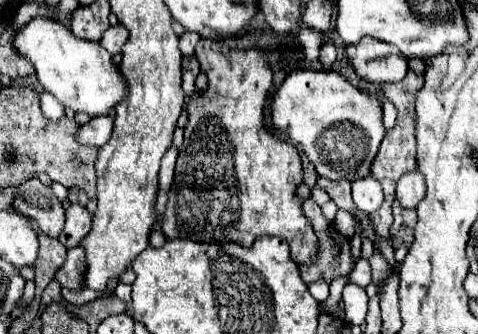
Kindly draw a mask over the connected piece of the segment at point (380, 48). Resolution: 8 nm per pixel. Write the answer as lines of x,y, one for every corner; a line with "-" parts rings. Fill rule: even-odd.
363,38
357,46
347,46
345,52
355,72
371,84
401,82
409,70
407,58
395,46
385,46
375,38

